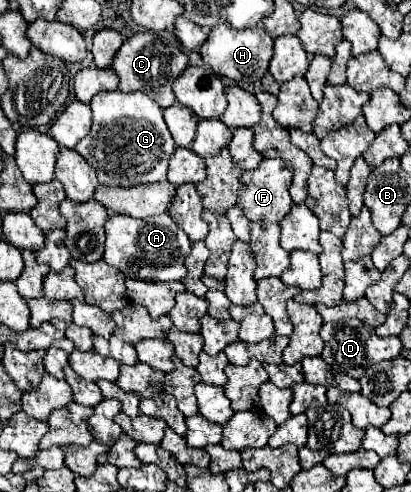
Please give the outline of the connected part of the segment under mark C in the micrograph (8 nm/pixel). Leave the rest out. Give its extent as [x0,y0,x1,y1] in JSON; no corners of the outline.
[112,31,188,109]

